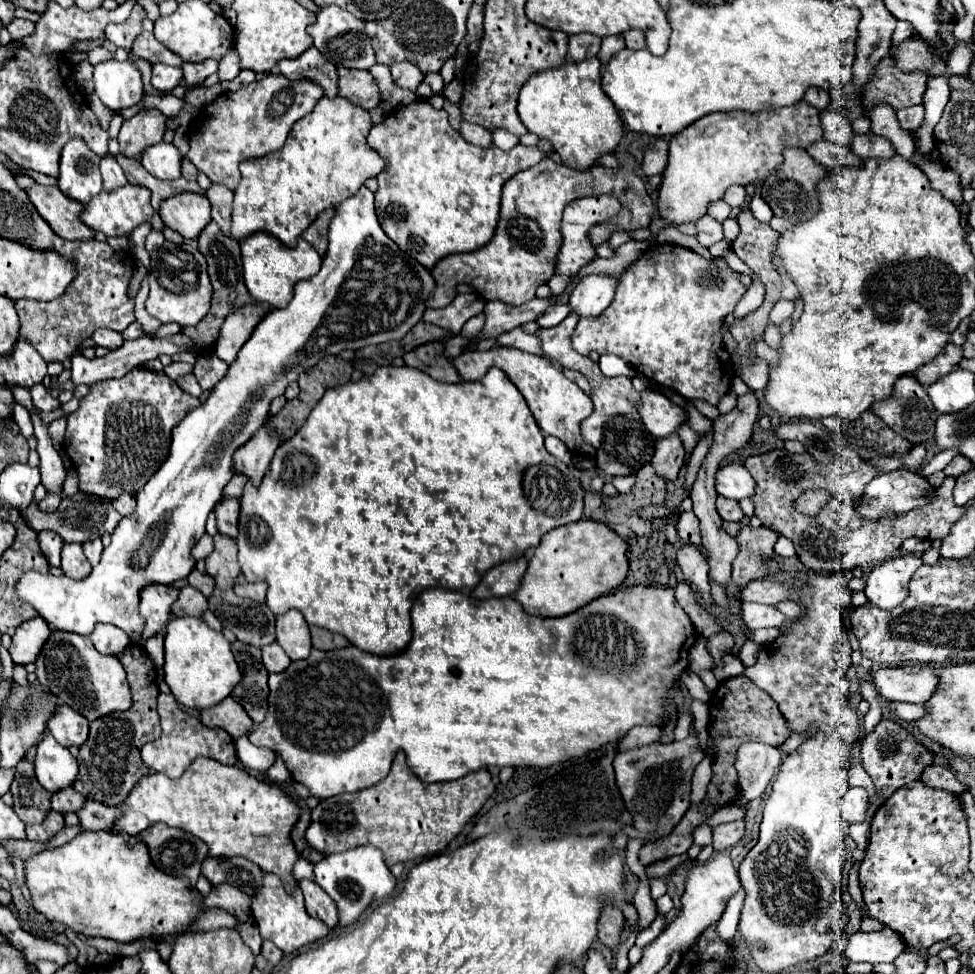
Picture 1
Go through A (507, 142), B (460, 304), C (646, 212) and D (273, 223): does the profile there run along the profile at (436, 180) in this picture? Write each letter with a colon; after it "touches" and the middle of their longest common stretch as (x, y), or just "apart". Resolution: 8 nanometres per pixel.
A: touches (504, 149)
B: apart
C: touches (498, 215)
D: touches (376, 151)

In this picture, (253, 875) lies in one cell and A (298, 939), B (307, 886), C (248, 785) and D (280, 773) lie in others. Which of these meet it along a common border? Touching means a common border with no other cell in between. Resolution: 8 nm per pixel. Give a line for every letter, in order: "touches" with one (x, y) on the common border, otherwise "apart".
A: touches (259, 886)
B: apart
C: touches (239, 857)
D: apart

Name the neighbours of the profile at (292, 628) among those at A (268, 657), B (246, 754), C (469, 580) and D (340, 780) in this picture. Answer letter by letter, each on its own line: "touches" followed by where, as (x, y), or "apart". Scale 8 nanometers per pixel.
A: touches (283, 650)
B: apart
C: touches (299, 611)
D: touches (303, 658)

